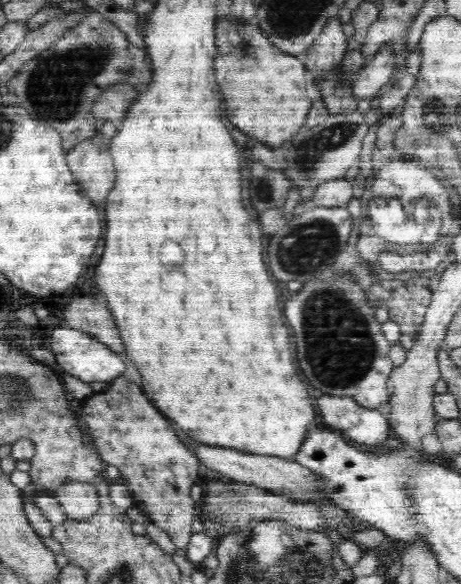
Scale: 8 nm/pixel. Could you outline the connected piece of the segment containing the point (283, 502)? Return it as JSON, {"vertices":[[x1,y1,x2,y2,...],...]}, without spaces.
{"vertices":[[221,476,221,478,225,478,225,479,227,479,227,480,229,480,229,481,227,481,227,482,225,482,225,481,221,481,221,480,219,480,219,479,215,479,215,480,210,480,209,482,208,482,208,485,207,485,207,490,204,492,204,496,205,496,205,500,206,500,206,503,204,504,204,512,202,513,202,518,204,519,204,524,203,524,203,528,205,529,205,533,208,535,208,536,211,536,211,538,213,538,213,550,211,550,211,554,209,554,209,556,207,556,207,562,208,562,208,564,216,564,217,563,217,560,218,560,218,558,217,558,217,555,215,554,215,552,217,552,217,546,219,545,219,540,221,540,221,538,223,537,223,536,225,536,225,534,233,534,233,532,237,532,237,530,241,530,241,528,243,528,243,526,247,526,250,522,253,522,253,521,266,521,266,520,279,520,279,521,285,521,287,524,290,524,291,526,294,526,294,527,297,527,297,528,301,528,301,529,303,529,303,530,312,530,312,529,320,529,320,528,325,528,326,530,328,529,328,530,330,530,331,528,330,527,328,527,328,524,327,524,327,521,326,521,326,519,325,519,325,515,323,515,322,513,321,513,321,511,320,511,320,509,319,508,317,508,317,505,314,505,314,504,303,504,303,503,301,503,301,501,293,501,292,499,288,499,287,497,284,497,283,495,277,495,277,494,275,494,275,493,273,493,273,492,271,492,271,491,269,491,269,490,267,490,267,489,265,489,265,490,263,490,263,488,259,488,258,486,253,486,252,484,247,484,247,483,245,483,245,482,235,482,234,480,230,480,230,478,226,478,226,477,223,477,223,476]]}

